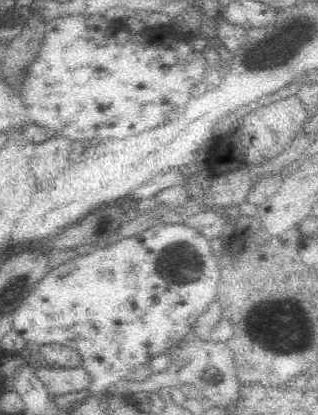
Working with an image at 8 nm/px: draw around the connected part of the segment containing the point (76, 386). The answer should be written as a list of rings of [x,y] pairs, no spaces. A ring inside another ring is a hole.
[[[35,363],[34,370],[38,383],[49,396],[61,399],[64,396],[77,399],[84,394],[90,384],[90,375],[82,366],[73,369],[55,368]]]

